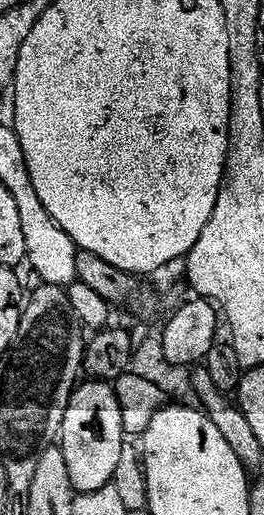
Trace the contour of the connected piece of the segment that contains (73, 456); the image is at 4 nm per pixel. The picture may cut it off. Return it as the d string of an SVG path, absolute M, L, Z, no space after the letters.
M97 380L83 381L70 398L60 435L60 449L64 452L64 460L68 460L68 476L77 493L87 494L88 492L99 491L100 488L113 481L116 468L120 464L120 455L125 441L123 416L120 413L120 404L114 394L113 385Z

